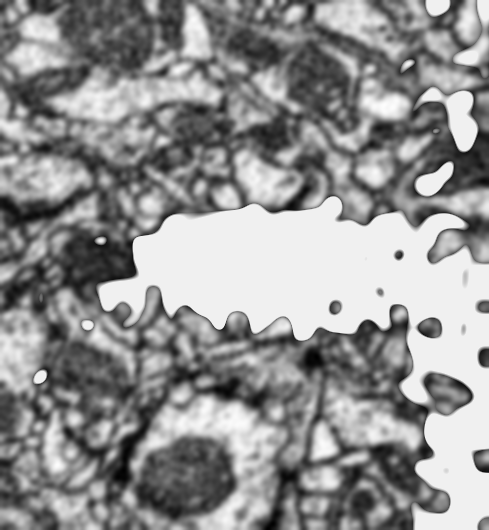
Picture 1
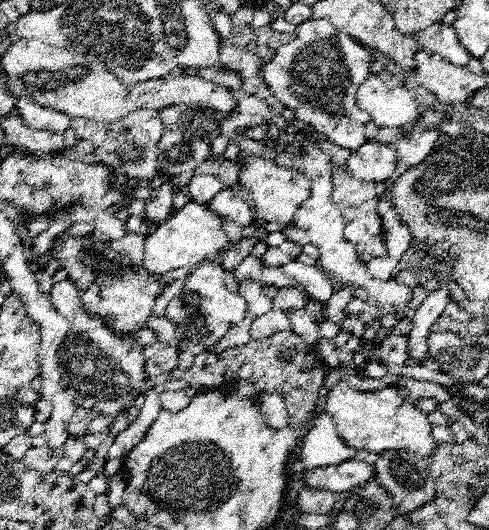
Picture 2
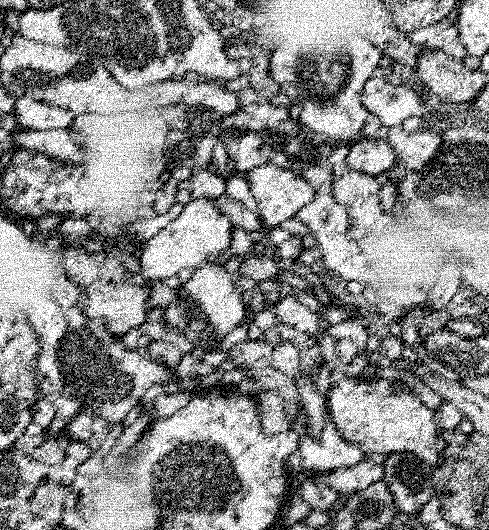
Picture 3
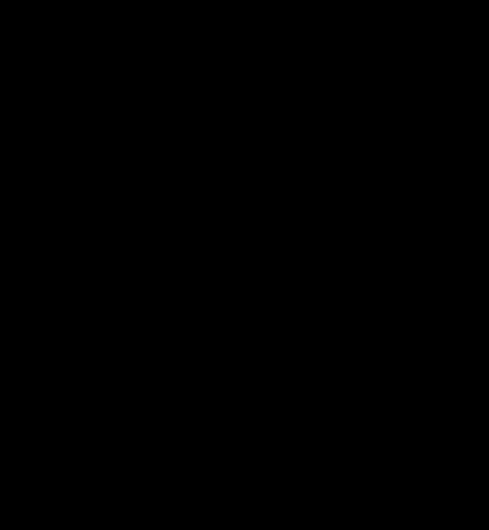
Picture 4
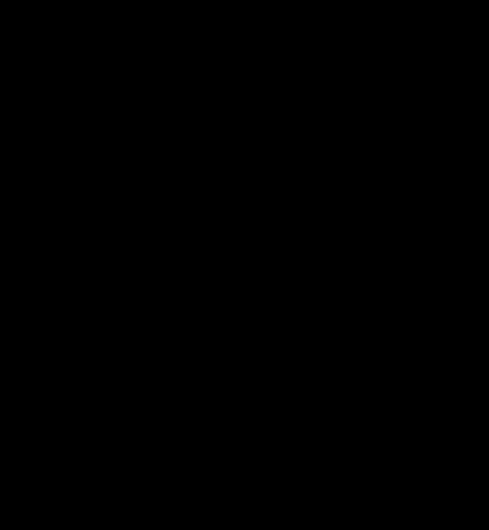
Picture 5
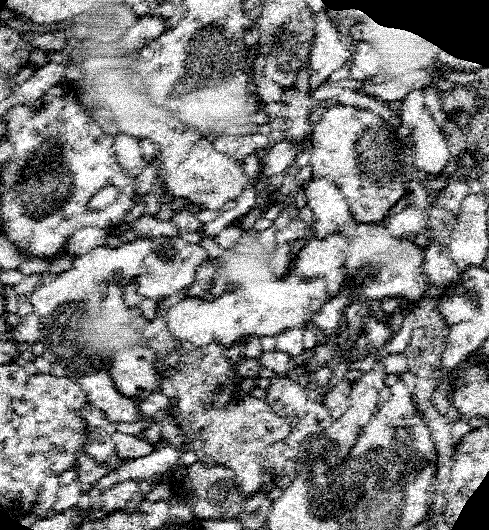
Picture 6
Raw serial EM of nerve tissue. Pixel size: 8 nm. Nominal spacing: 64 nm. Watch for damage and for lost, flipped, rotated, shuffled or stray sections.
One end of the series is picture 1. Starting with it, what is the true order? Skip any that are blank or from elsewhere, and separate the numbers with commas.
1, 2, 3, 6

